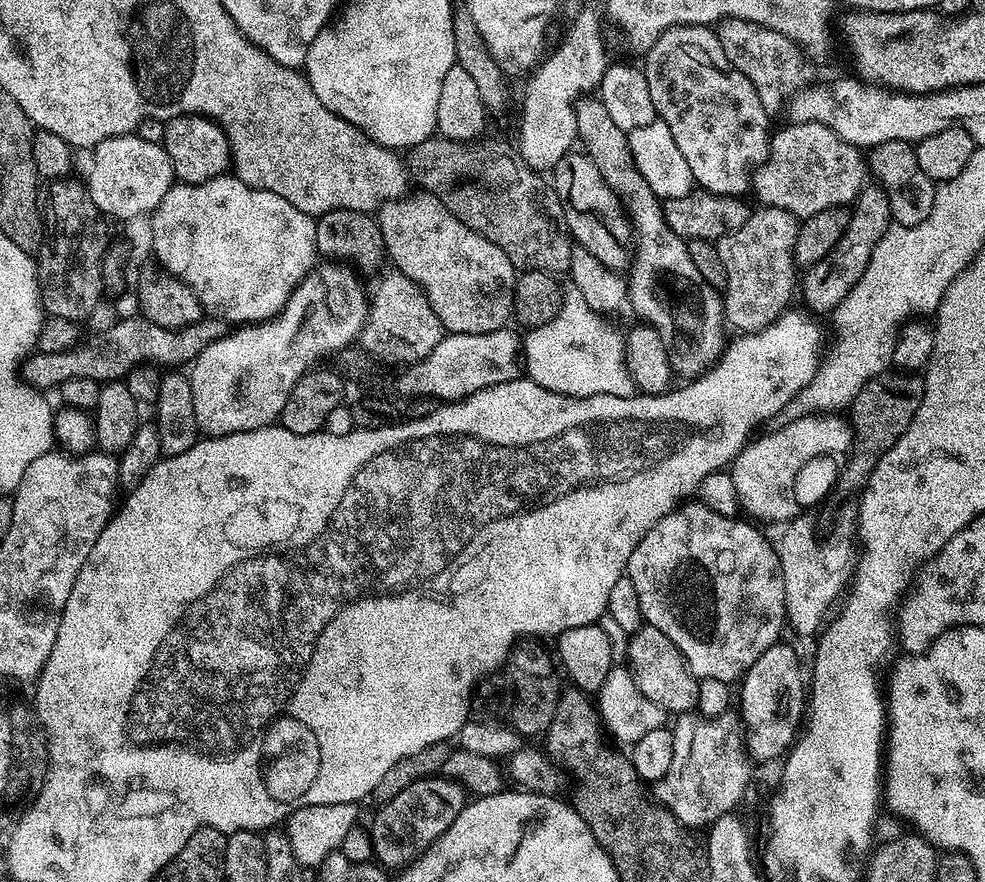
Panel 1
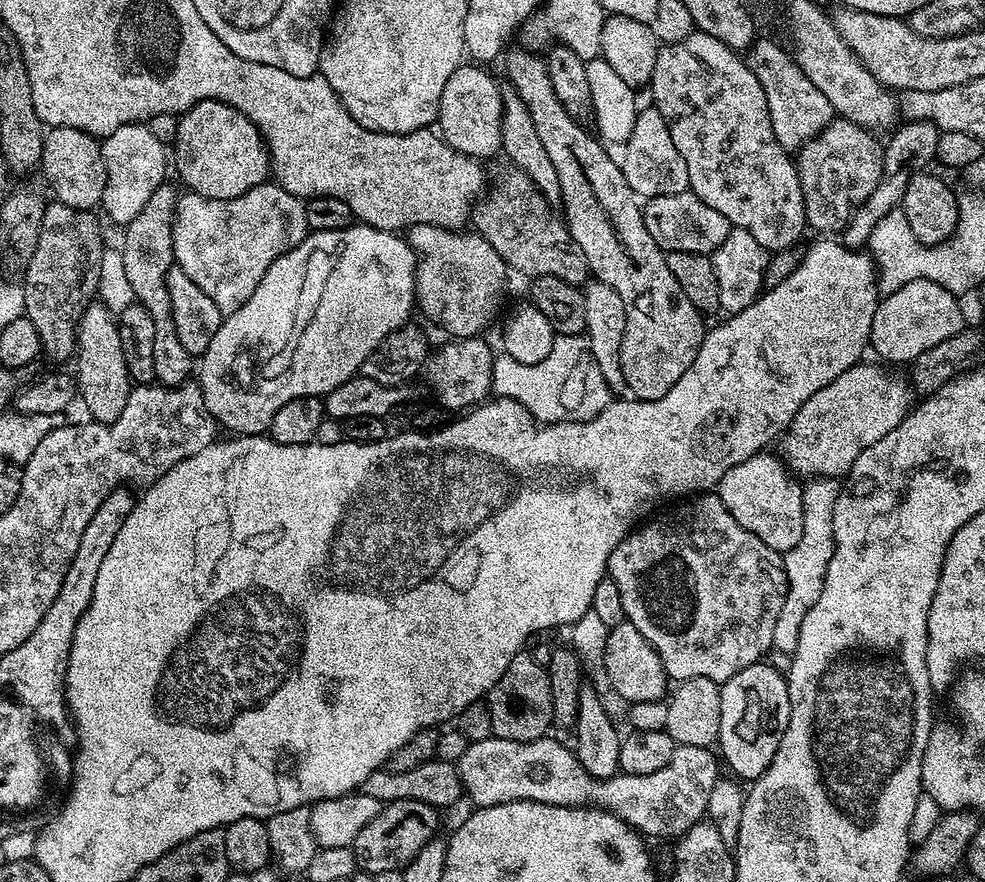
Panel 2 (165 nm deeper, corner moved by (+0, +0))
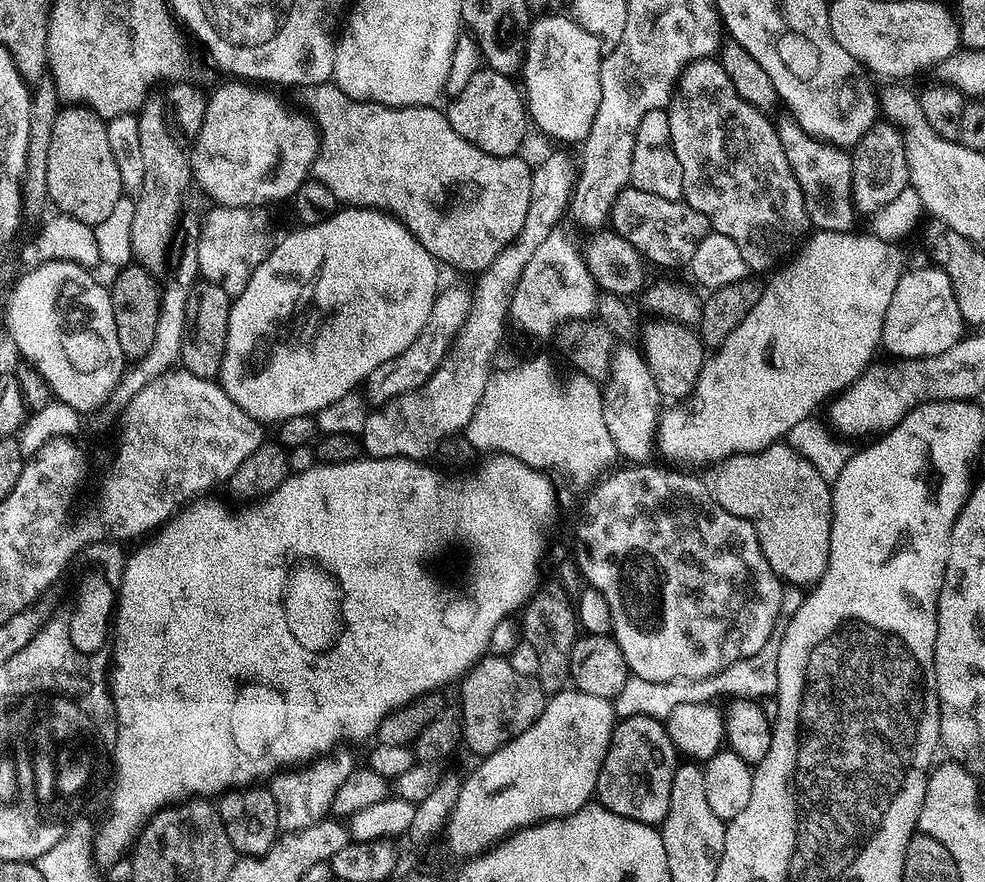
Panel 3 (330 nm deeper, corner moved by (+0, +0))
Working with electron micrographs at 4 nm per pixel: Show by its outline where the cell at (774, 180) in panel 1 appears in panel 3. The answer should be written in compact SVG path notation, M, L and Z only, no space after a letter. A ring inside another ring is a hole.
M877 122L872 125L866 134L862 134L860 141L854 146L852 157L852 202L856 206L857 213L873 214L882 210L888 202L893 201L902 190L909 187L908 163L906 162L906 150L904 139L900 137L900 129L887 122Z

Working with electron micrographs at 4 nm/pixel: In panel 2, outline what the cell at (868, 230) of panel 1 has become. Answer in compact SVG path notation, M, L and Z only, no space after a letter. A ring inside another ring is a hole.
M917 120L903 123L901 126L903 127L897 127L891 133L893 136L884 144L882 178L878 186L874 186L874 194L870 194L866 202L857 206L856 211L848 220L848 225L844 228L842 240L849 248L860 250L871 241L874 226L878 226L878 222L882 222L882 218L886 218L886 214L893 212L897 206L903 205L906 186L912 175L927 169L931 165L928 163L936 160L940 129L935 128L930 122L918 122Z

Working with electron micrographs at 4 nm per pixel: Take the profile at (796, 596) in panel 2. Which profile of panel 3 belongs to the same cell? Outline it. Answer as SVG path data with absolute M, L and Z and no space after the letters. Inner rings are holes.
M785 591L780 607L780 617L774 622L774 630L770 630L770 638L754 654L726 666L717 676L705 680L671 680L670 682L650 682L646 678L629 675L626 686L614 698L614 707L617 717L625 716L655 716L666 718L674 706L682 706L682 702L691 704L706 704L715 701L715 696L728 696L727 698L747 698L751 701L763 701L763 696L775 697L778 690L778 650L786 634L788 619L798 610L802 599L799 591Z

